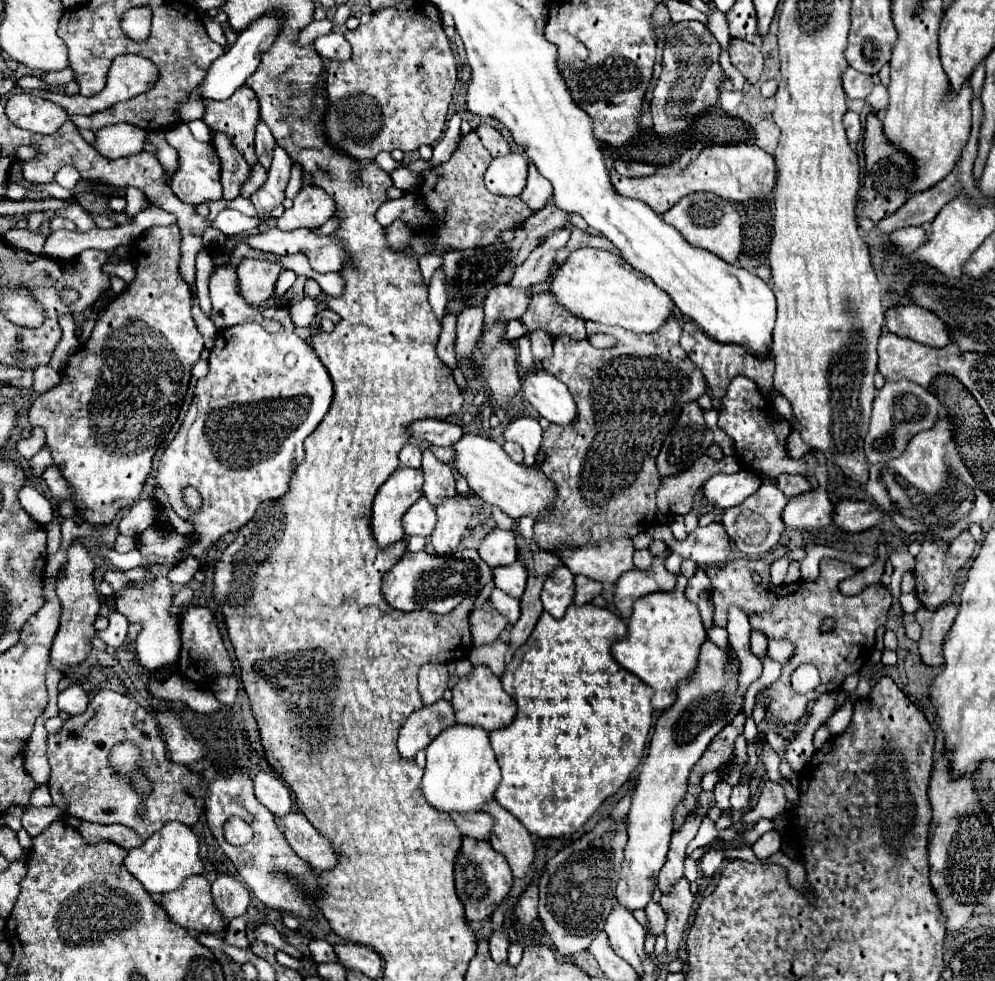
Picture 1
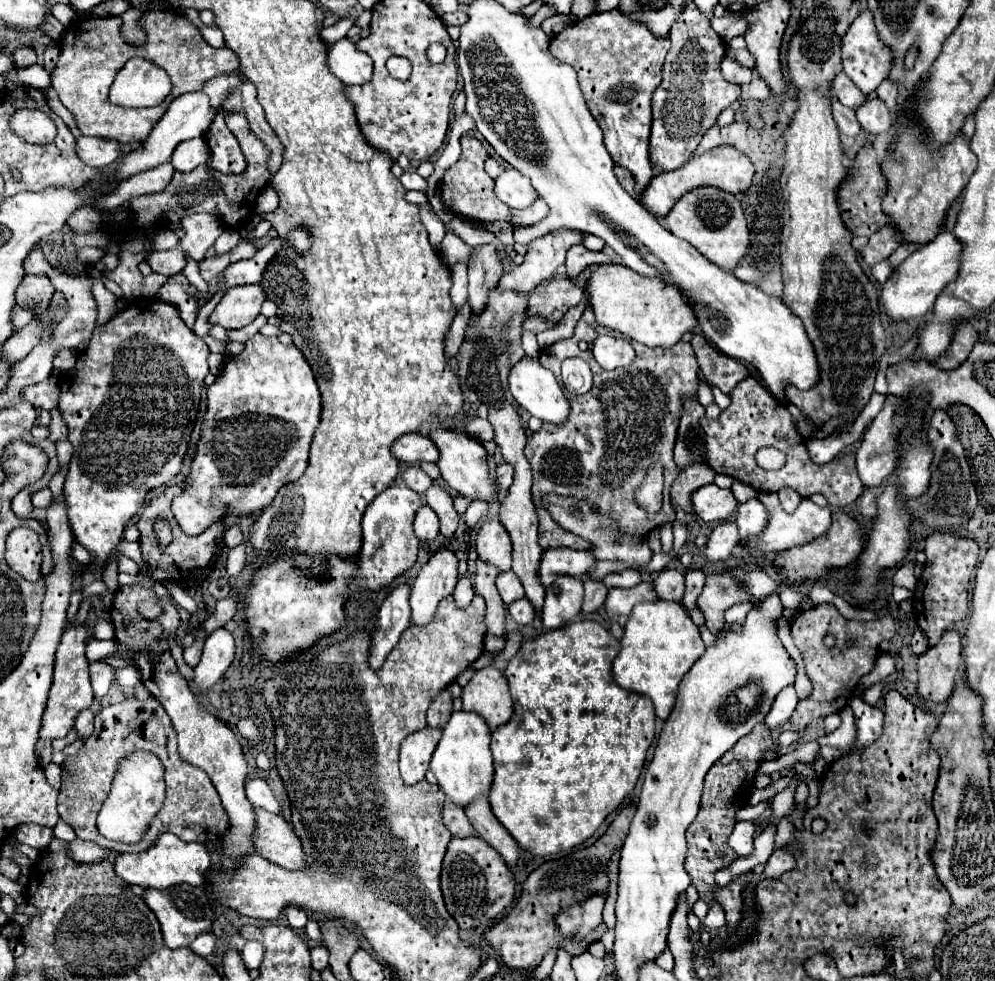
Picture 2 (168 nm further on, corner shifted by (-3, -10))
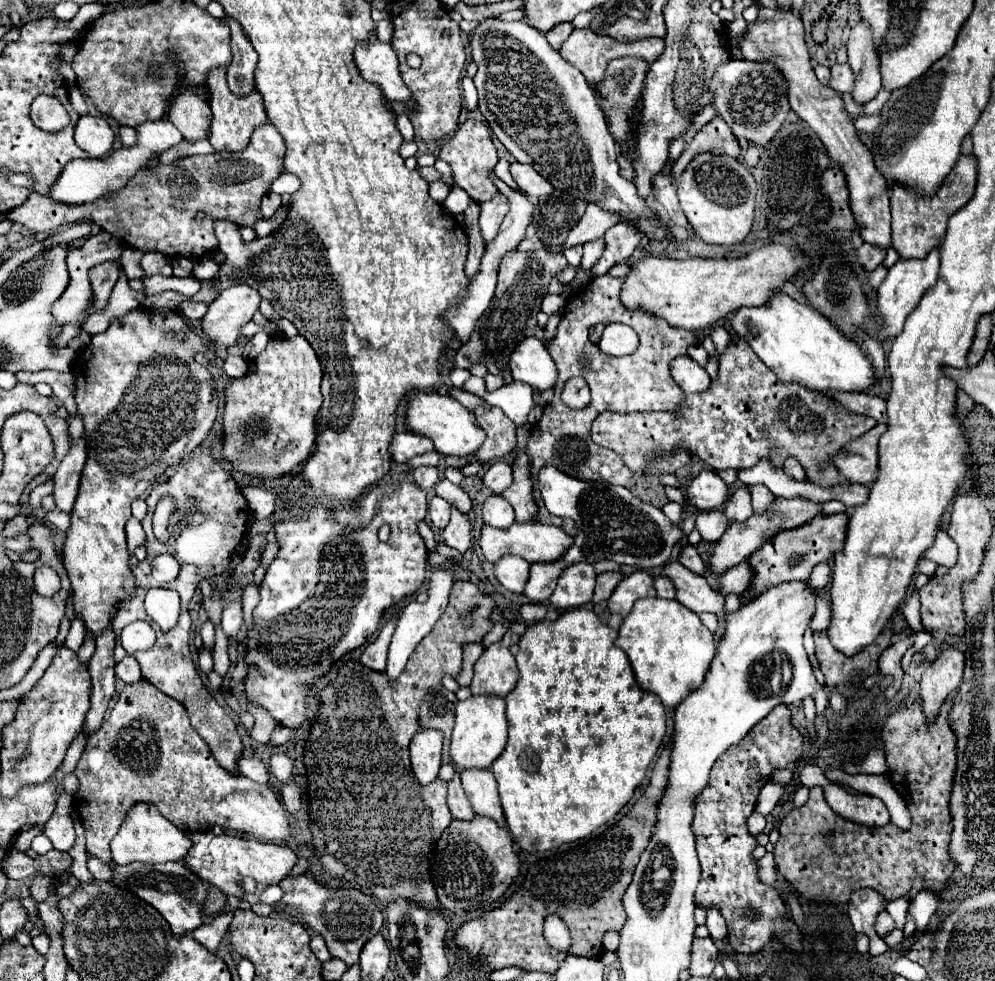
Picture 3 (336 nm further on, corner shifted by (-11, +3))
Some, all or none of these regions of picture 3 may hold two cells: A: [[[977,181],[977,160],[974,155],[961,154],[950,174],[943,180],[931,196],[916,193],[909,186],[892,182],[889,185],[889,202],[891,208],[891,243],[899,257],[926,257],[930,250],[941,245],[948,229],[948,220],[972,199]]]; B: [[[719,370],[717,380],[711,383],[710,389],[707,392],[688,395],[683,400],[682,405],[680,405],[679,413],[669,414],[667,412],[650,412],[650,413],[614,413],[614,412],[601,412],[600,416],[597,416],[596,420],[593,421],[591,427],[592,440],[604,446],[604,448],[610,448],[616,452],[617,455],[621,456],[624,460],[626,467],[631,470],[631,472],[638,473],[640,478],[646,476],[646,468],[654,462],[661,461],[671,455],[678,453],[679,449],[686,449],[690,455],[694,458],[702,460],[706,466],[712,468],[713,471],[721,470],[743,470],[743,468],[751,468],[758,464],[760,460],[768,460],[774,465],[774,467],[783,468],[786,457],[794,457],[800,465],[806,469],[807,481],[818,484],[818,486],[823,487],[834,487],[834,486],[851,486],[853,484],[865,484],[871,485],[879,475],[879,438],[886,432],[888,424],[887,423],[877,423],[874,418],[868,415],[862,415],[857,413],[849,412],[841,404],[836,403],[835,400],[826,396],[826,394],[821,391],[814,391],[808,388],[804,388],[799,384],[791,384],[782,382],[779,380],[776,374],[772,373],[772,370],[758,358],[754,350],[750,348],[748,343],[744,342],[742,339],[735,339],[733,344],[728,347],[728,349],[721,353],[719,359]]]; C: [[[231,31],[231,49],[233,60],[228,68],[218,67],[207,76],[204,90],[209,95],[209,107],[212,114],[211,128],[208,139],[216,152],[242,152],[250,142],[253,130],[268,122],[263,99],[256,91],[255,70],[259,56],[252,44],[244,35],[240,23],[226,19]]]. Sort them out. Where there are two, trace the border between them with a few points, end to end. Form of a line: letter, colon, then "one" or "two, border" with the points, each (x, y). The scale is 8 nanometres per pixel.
A: one
B: two, border (876, 422), (857, 438), (852, 439), (832, 458), (834, 466), (853, 483)
C: two, border (227, 68), (225, 71), (227, 87), (234, 94), (247, 96), (255, 91)

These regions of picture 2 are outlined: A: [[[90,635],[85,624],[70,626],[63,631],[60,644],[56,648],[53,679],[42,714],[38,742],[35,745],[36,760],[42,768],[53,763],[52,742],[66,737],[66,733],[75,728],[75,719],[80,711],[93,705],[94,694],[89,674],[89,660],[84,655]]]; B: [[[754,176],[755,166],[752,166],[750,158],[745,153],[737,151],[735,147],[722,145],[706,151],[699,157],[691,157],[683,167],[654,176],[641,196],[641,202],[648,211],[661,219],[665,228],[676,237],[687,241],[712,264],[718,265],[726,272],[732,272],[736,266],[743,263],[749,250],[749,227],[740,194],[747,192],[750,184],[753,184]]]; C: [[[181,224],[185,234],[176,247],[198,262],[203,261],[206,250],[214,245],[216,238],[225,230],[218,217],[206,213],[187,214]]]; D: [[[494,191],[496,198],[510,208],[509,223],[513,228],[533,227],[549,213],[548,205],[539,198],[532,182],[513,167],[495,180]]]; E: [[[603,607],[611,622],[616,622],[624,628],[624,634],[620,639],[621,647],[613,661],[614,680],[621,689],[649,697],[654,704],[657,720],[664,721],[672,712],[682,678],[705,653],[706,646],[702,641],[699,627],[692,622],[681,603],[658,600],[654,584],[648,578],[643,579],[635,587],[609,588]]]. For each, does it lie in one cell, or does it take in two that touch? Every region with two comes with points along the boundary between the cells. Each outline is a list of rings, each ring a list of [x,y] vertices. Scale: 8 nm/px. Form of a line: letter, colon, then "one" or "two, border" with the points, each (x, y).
A: one
B: two, border (739, 195), (712, 185), (695, 186), (677, 200), (661, 219)
C: one
D: two, border (538, 198), (523, 208), (510, 208)
E: two, border (657, 600), (640, 601), (637, 603), (631, 609), (623, 627)

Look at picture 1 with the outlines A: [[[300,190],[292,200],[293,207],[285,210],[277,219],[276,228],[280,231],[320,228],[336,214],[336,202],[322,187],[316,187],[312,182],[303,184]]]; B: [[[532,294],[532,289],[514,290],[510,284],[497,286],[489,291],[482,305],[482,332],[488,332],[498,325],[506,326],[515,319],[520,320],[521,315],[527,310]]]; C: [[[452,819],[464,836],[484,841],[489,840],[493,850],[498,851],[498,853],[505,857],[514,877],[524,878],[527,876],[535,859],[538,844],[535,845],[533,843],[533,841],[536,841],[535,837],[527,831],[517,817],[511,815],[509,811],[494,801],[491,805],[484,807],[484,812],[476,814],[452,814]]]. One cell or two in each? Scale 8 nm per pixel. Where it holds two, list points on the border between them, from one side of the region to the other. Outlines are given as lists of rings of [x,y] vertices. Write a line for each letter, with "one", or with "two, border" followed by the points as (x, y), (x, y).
A: one
B: one
C: two, border (484, 812), (489, 814), (494, 821), (489, 839)

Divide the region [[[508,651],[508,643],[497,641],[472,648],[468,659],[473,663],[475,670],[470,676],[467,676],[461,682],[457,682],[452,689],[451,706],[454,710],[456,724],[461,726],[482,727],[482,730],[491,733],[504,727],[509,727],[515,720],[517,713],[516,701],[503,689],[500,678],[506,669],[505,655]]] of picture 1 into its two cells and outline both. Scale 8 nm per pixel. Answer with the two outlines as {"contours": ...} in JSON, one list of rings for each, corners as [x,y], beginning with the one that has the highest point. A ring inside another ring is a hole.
{"contours":[[[[497,641],[478,647],[472,648],[469,652],[468,659],[473,666],[484,666],[489,668],[495,676],[501,678],[506,669],[505,655],[508,651],[508,643]]],[[[475,666],[475,670],[452,689],[451,706],[454,710],[456,724],[461,726],[482,727],[491,733],[509,727],[517,713],[516,701],[503,689],[501,680],[484,666]]]]}

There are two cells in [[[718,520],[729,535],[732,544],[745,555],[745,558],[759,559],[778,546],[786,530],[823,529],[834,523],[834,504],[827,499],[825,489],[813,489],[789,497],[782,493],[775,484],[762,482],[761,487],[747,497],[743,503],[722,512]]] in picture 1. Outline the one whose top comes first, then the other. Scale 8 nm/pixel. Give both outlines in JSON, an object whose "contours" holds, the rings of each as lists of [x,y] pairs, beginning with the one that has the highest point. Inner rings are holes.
{"contours":[[[[762,482],[761,487],[753,495],[747,497],[743,503],[724,510],[718,521],[722,523],[726,535],[729,535],[730,540],[732,540],[732,544],[737,546],[737,549],[745,555],[745,558],[759,559],[772,551],[775,546],[778,546],[779,540],[782,540],[785,536],[788,527],[783,522],[782,513],[787,503],[810,492],[804,491],[801,494],[789,497],[782,493],[775,484]]],[[[813,489],[809,494],[802,495],[787,503],[783,510],[783,522],[791,530],[823,529],[833,521],[834,504],[827,499],[825,489]]]]}

